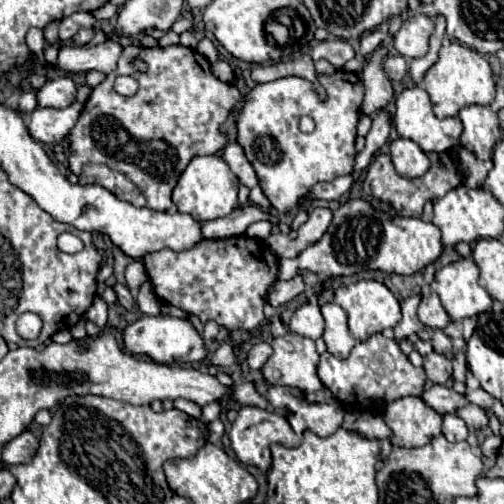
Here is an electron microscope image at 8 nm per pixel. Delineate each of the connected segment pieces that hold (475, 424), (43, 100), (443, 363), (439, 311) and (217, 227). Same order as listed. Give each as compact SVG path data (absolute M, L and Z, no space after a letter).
M468 404L466 408L462 408L462 412L456 412L458 416L462 416L462 420L466 420L466 424L470 426L470 428L484 428L484 426L488 426L488 416L486 416L486 412L480 408L480 406L476 406L476 404Z
M62 74L58 78L50 78L40 90L38 90L38 106L42 108L66 108L76 100L78 86L72 80L70 74Z
M432 352L430 356L426 356L424 370L434 384L446 384L448 378L452 376L452 362L446 356Z
M428 294L422 296L422 302L418 306L418 318L424 326L434 328L434 330L444 330L450 324L450 316L446 316L446 310L442 308L438 294Z
M254 204L238 206L238 208L234 208L234 212L230 216L224 216L224 218L218 218L218 220L210 220L210 222L202 222L202 236L206 240L242 236L242 234L246 234L250 224L260 222L260 220L276 222L276 216L270 214L270 212L264 212L262 208L258 208Z

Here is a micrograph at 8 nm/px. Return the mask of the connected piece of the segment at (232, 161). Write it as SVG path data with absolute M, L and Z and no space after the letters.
M230 142L226 148L224 148L224 160L228 162L230 170L238 176L238 180L248 186L248 188L254 188L258 184L258 178L256 178L256 172L252 168L252 164L248 162L242 146L238 142Z

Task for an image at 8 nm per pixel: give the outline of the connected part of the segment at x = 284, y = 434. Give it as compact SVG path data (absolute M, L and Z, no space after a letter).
M244 406L240 412L238 412L238 418L234 420L232 424L232 430L230 430L230 442L232 442L232 450L236 454L236 458L242 462L242 464L248 464L248 466L256 466L260 468L262 472L266 472L272 464L272 458L270 458L270 444L278 442L286 448L294 448L300 444L300 438L294 434L294 430L290 428L288 420L276 412L268 412L268 410L262 410L262 408L254 408L254 406Z

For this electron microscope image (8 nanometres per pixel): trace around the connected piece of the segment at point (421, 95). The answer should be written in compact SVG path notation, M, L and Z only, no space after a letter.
M420 86L414 88L406 88L402 94L396 96L396 116L394 116L394 124L396 130L402 138L414 140L426 154L428 152L446 152L454 146L454 140L458 140L460 132L462 132L462 122L458 118L444 118L438 120L432 112L432 104L428 98L428 92Z

